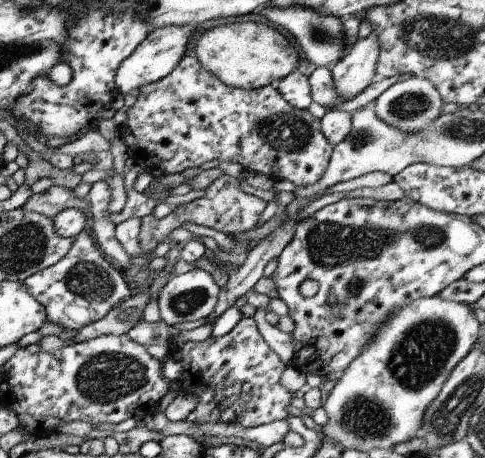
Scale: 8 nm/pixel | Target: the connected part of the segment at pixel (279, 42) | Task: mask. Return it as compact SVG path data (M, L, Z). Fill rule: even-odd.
M227 22L203 32L195 44L196 59L200 65L212 72L224 85L240 89L258 89L281 80L297 68L297 50L291 48L285 37L275 28L261 22Z

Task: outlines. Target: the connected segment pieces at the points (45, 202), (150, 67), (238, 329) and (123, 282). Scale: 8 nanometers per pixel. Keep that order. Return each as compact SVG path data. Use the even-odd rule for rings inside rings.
M53 185L45 192L33 193L21 208L52 219L56 214L68 208L79 209L88 215L90 204L86 198L75 198L71 190Z
M169 25L151 30L135 47L135 50L117 67L114 76L116 90L122 95L136 94L140 86L167 76L181 60L192 33L190 25Z
M241 317L229 332L220 337L207 337L204 341L193 342L195 350L189 350L189 356L193 354L193 362L189 362L187 372L181 370L177 376L179 391L183 393L193 393L197 396L197 406L187 414L187 420L191 422L237 422L243 426L256 427L273 421L283 421L287 416L287 408L290 405L291 397L295 394L289 393L279 385L279 376L286 368L279 357L265 344L263 338L257 330L255 321L251 318ZM199 348L209 348L209 358L205 354L199 354Z
M80 232L67 254L54 265L24 278L21 284L44 310L44 320L61 326L62 330L78 330L83 325L103 318L114 304L129 297L128 277L113 269L89 234Z

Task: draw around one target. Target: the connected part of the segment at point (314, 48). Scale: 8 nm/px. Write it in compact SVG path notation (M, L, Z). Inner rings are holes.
M263 5L257 12L273 24L283 26L291 33L295 42L299 44L303 56L311 63L311 67L321 67L328 62L333 62L333 60L337 61L345 54L342 23L337 17L323 16L303 6L278 9Z

